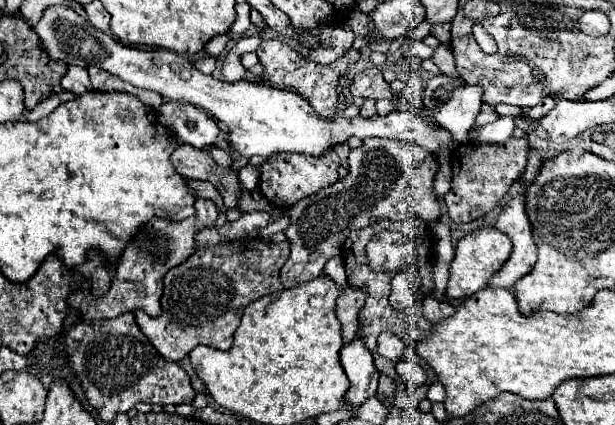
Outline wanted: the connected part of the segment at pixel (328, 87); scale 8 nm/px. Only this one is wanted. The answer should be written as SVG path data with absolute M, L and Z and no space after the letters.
M263 40L261 46L257 48L257 56L259 56L259 64L265 68L263 74L257 76L259 80L269 82L275 88L293 88L293 92L303 96L303 100L307 100L315 108L317 116L321 116L323 120L331 120L337 112L337 80L339 80L341 72L345 72L351 64L355 64L359 60L361 52L355 48L349 48L333 64L321 66L315 62L309 62L295 48L291 48L289 44L281 42L281 40Z

